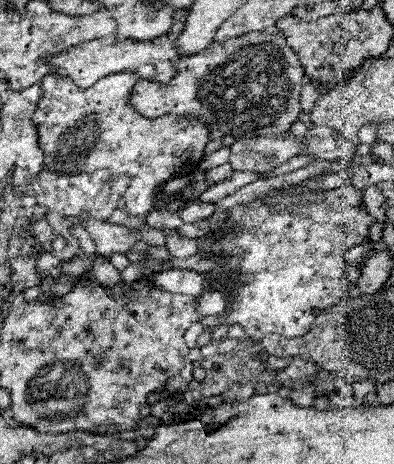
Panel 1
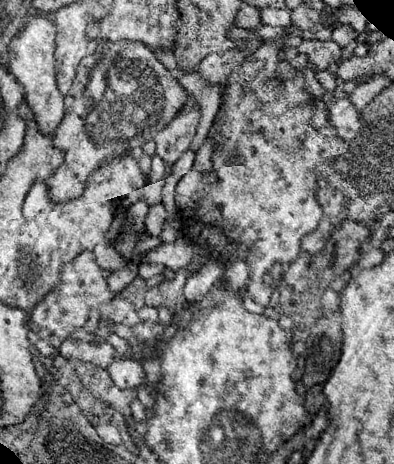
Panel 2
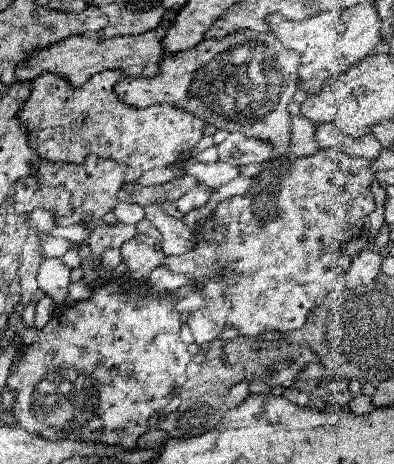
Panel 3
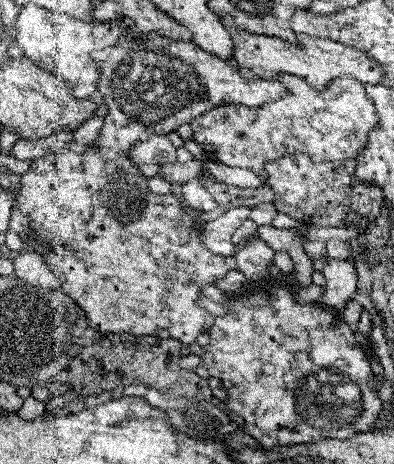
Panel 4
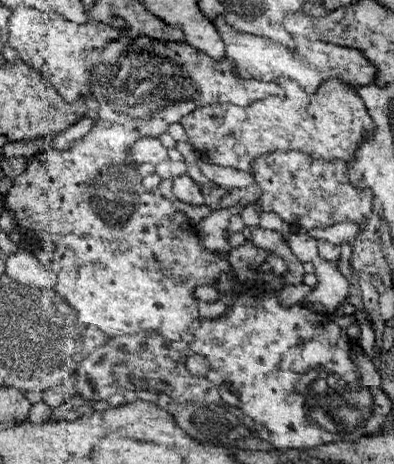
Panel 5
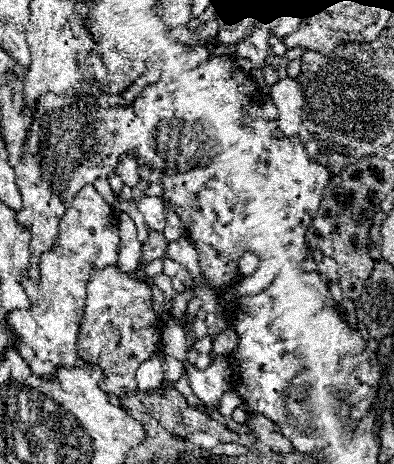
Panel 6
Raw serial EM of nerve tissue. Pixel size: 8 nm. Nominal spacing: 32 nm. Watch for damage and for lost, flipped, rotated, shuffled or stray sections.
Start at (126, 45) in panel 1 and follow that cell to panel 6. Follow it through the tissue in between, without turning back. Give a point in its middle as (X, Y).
(7, 244)

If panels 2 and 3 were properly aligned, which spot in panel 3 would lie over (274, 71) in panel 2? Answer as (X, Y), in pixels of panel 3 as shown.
(360, 183)

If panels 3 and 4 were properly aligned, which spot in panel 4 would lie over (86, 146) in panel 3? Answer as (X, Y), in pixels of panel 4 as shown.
(307, 146)

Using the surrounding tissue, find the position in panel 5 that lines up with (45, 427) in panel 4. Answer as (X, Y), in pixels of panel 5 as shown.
(55, 428)

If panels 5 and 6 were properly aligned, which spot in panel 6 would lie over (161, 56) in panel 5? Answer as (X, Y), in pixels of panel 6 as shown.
(34, 147)

